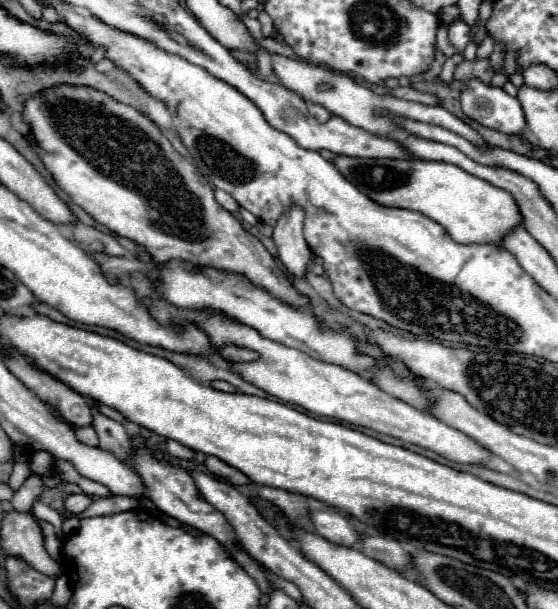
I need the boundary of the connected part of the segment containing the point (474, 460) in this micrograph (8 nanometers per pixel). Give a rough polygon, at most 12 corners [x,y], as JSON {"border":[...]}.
{"border":[[151,302],[219,348],[259,352],[231,370],[317,416],[371,428],[451,462],[487,466],[467,434],[381,388],[261,340],[249,328]]}

